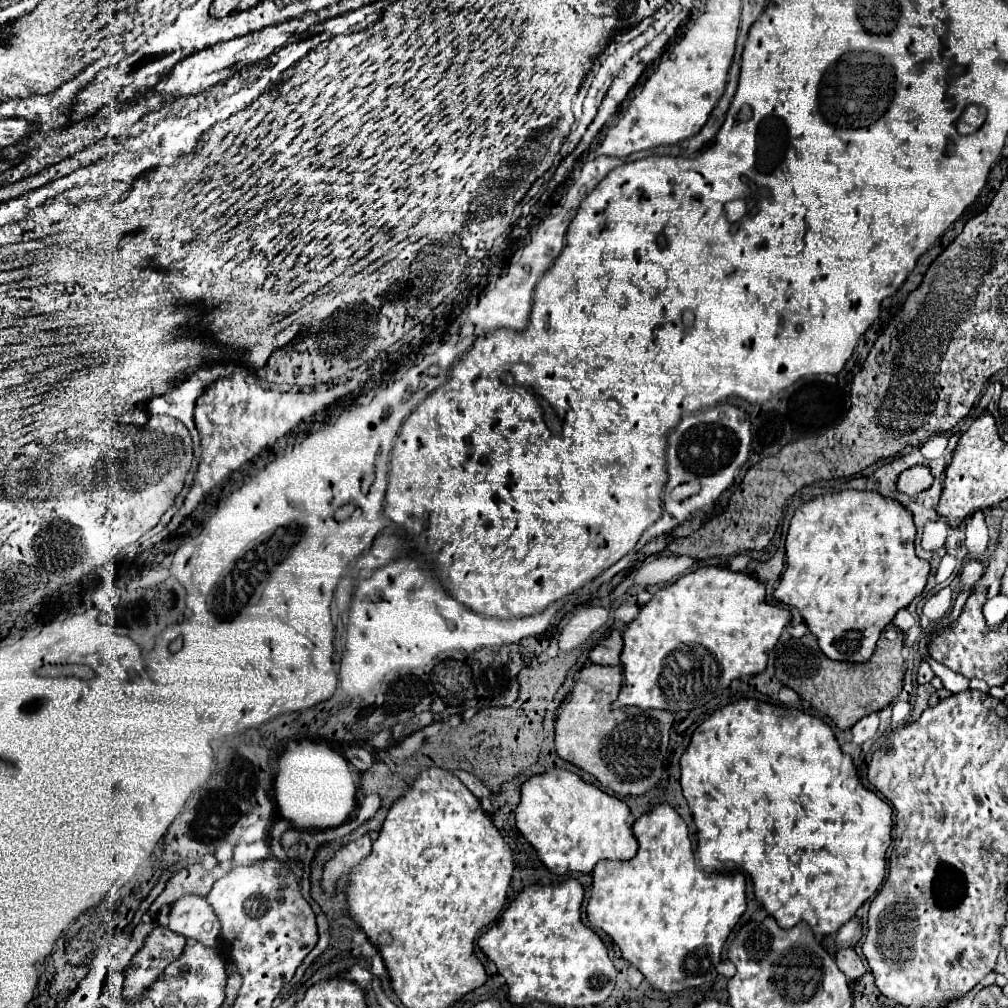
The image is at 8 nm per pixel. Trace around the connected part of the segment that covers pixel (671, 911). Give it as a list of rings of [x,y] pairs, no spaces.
[[[666,803],[648,809],[636,819],[632,833],[638,839],[638,853],[630,861],[600,861],[596,865],[592,873],[592,895],[586,907],[588,921],[612,939],[620,955],[630,965],[638,967],[654,989],[676,993],[700,987],[716,977],[714,967],[722,959],[722,947],[746,909],[746,877],[742,873],[706,873],[694,859],[686,823],[676,809]]]

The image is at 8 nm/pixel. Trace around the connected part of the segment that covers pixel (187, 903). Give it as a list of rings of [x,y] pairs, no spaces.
[[[196,895],[180,897],[170,909],[168,927],[184,935],[188,941],[198,941],[204,943],[206,947],[222,945],[220,919],[216,917],[206,897],[196,897]]]

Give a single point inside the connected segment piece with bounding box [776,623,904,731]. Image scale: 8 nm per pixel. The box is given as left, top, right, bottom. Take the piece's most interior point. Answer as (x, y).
(845, 692)

